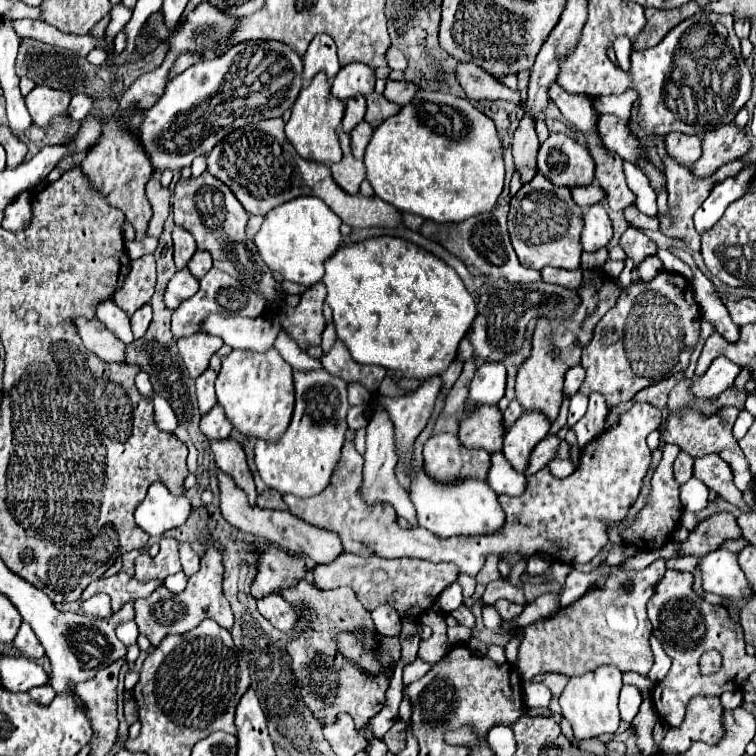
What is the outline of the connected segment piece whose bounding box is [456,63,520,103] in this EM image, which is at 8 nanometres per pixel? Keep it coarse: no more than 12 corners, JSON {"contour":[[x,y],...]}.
{"contour":[[458,63],[456,79],[470,99],[520,103],[474,63]]}

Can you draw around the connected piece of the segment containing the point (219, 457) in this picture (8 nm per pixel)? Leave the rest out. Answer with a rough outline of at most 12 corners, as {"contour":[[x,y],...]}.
{"contour":[[212,441],[216,465],[254,505],[256,487],[242,445]]}

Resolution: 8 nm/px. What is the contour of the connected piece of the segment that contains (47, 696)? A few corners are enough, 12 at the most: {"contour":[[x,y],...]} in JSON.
{"contour":[[50,685],[34,687],[28,695],[40,705],[56,697]]}

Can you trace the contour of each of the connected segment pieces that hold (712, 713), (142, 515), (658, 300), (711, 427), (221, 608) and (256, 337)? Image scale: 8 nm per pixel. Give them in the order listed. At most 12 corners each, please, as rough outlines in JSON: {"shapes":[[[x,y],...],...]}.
{"shapes":[[[696,695],[680,727],[668,729],[665,753],[724,734],[720,697]],[[162,483],[148,489],[134,521],[152,537],[186,523],[190,501]],[[662,271],[622,291],[580,365],[608,409],[686,371],[700,307]],[[736,407],[712,415],[670,411],[662,441],[690,457],[720,455],[740,491],[752,475],[732,425]],[[208,547],[182,593],[138,599],[136,625],[156,647],[204,619],[232,629],[222,555]],[[210,313],[202,331],[232,349],[266,351],[280,331],[276,315],[260,319]]]}

